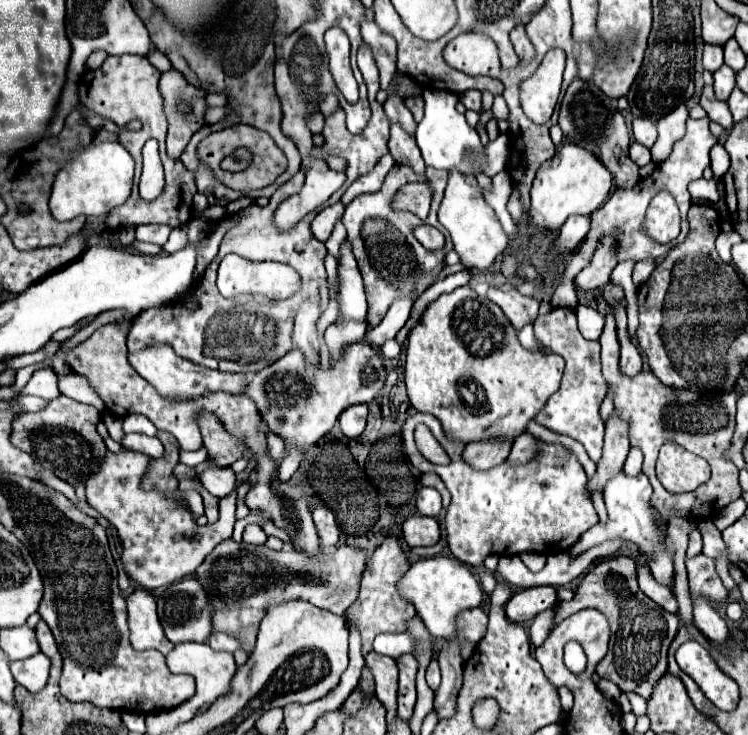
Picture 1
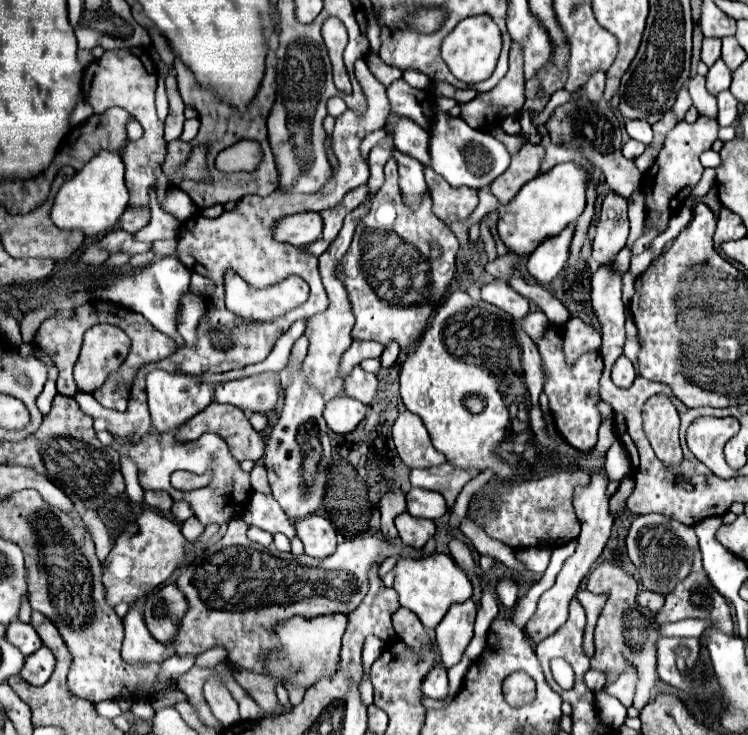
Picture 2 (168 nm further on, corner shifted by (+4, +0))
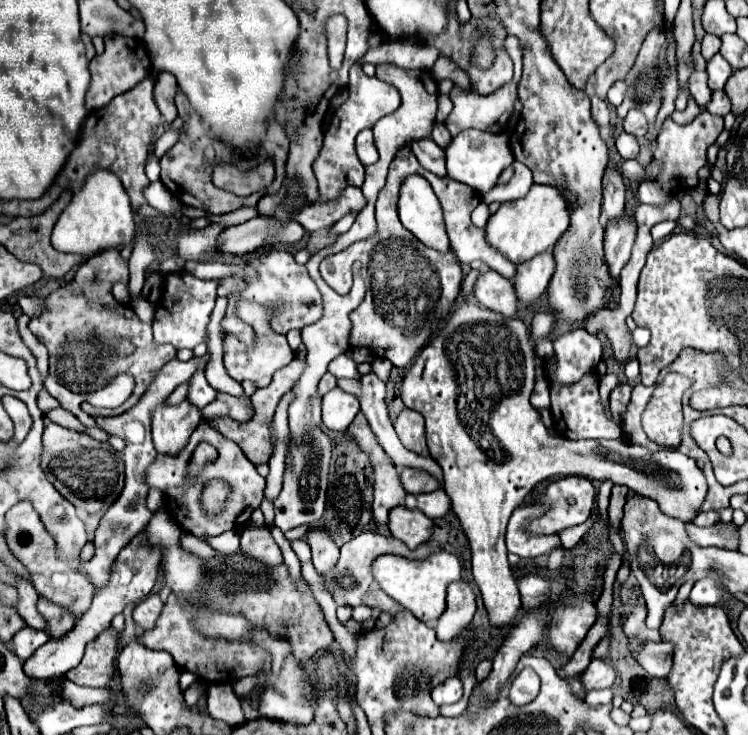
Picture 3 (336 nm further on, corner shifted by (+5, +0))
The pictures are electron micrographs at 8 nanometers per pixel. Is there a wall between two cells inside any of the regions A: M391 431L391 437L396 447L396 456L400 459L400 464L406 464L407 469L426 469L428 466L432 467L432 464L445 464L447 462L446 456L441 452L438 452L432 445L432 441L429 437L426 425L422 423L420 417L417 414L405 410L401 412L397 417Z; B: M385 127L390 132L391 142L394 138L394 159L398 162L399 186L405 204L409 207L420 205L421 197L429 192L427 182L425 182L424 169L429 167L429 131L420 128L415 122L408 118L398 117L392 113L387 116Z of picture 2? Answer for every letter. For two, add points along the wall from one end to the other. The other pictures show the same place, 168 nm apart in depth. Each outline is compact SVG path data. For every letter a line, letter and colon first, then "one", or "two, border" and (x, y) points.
A: one
B: two, border (394, 149), (398, 148), (412, 155), (425, 166)

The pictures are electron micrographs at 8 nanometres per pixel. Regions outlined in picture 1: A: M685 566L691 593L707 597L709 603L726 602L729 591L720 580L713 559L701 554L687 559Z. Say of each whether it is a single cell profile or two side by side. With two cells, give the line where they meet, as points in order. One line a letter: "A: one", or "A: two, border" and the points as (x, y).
A: one

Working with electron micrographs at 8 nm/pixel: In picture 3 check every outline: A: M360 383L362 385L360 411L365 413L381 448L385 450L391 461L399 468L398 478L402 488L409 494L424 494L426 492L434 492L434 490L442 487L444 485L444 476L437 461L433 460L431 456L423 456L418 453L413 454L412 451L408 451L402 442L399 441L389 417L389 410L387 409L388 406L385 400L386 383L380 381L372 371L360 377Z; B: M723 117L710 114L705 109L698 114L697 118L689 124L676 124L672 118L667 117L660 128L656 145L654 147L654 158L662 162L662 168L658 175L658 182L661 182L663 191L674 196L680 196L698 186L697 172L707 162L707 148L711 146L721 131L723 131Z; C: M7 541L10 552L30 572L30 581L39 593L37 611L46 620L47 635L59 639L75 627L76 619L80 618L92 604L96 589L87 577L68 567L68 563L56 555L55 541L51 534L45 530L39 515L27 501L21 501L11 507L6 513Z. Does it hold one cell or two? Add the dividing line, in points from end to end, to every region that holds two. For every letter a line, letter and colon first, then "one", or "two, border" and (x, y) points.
A: two, border (399, 468), (404, 466), (422, 469), (432, 475), (441, 485)
B: one
C: two, border (40, 597), (44, 596), (50, 601), (66, 607), (76, 618)

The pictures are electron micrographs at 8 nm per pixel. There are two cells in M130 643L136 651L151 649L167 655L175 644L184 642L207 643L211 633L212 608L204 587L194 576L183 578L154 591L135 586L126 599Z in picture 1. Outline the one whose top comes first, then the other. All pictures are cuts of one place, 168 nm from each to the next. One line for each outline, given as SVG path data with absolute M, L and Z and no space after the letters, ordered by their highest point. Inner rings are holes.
M194 576L183 578L167 585L167 587L158 587L151 591L151 594L156 599L158 618L168 641L172 644L184 642L207 643L207 639L213 633L212 608L209 605L204 587L201 587Z
M135 586L126 599L130 643L136 651L151 649L167 655L175 644L168 641L157 614L151 591Z

